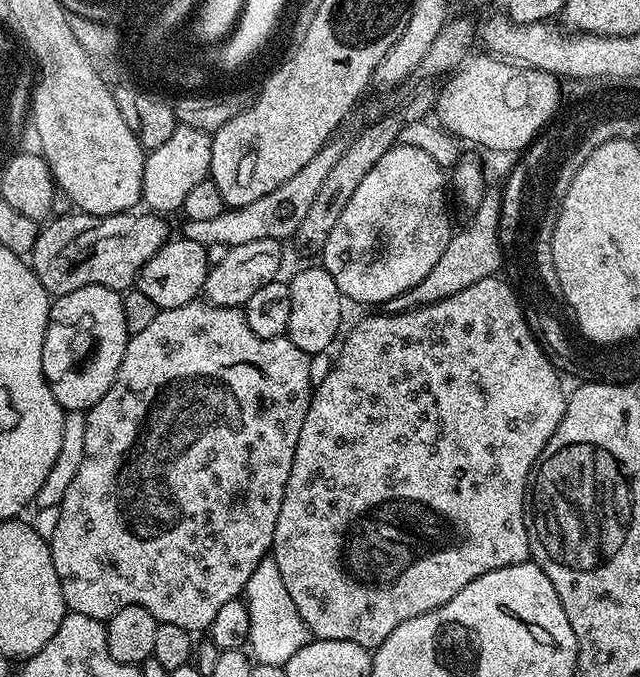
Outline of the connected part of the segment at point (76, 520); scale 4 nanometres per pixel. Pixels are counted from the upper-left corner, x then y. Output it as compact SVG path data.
M200 298L186 306L159 309L150 326L129 336L122 366L118 366L118 374L110 390L106 390L106 394L102 394L98 403L85 415L86 450L82 454L82 466L78 466L78 474L74 474L70 490L66 490L66 498L62 498L59 504L58 526L50 541L54 570L58 570L58 582L62 586L64 607L68 612L86 614L106 622L115 612L122 610L122 606L142 606L150 610L161 624L182 626L182 630L193 634L199 634L203 628L204 631L211 629L218 610L245 591L255 567L272 551L278 510L282 510L298 434L302 434L302 422L314 391L312 364L308 360L311 360L309 353L298 350L287 335L258 338L258 334L250 330L250 322L246 322L241 309L209 304Z

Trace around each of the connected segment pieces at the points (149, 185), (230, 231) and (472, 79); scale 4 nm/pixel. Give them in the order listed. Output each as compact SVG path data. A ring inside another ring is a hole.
M180 124L170 134L162 146L151 149L144 158L144 173L142 174L142 200L153 213L179 213L186 202L186 194L198 186L198 182L209 179L210 154L212 153L212 138L209 133L194 130L190 126Z
M336 138L329 140L322 146L322 150L318 150L318 154L314 154L314 158L310 158L310 162L306 162L306 166L302 166L302 170L298 170L298 174L294 174L294 178L286 178L286 182L282 182L278 190L270 190L270 194L262 194L258 202L250 202L250 206L241 208L225 207L224 212L218 214L218 218L210 218L203 222L185 219L183 239L198 242L205 248L219 244L233 248L242 246L242 242L258 242L258 238L284 242L287 241L287 236L288 239L295 237L298 226L302 226L302 218L306 218L306 213L310 210L310 205L314 202L326 174L330 174L334 162L342 158L345 145L338 141L339 139Z
M481 52L482 54L476 56L477 54L469 55L467 59L460 64L459 69L456 70L444 83L444 88L440 88L437 93L436 103L434 105L434 116L440 119L440 124L448 132L453 132L456 136L461 136L464 140L469 140L472 144L477 144L480 150L500 150L500 151L510 151L515 154L520 154L525 151L528 145L535 140L541 131L547 128L550 124L548 121L548 114L553 114L554 100L556 100L556 84L552 78L544 76L544 74L538 74L538 72L526 72L526 67L522 67L520 64L514 64L511 61L501 60L501 58L492 55L488 52Z

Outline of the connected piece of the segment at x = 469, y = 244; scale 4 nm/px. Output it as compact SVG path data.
M489 187L478 207L471 209L468 225L461 232L460 229L453 231L452 241L442 250L442 258L438 258L430 274L426 274L418 286L410 286L410 290L387 300L382 305L383 311L408 312L422 304L440 302L442 298L450 298L450 294L458 294L458 290L466 290L466 286L474 286L474 282L482 282L482 278L497 275L504 262L500 245L500 204L501 189Z

